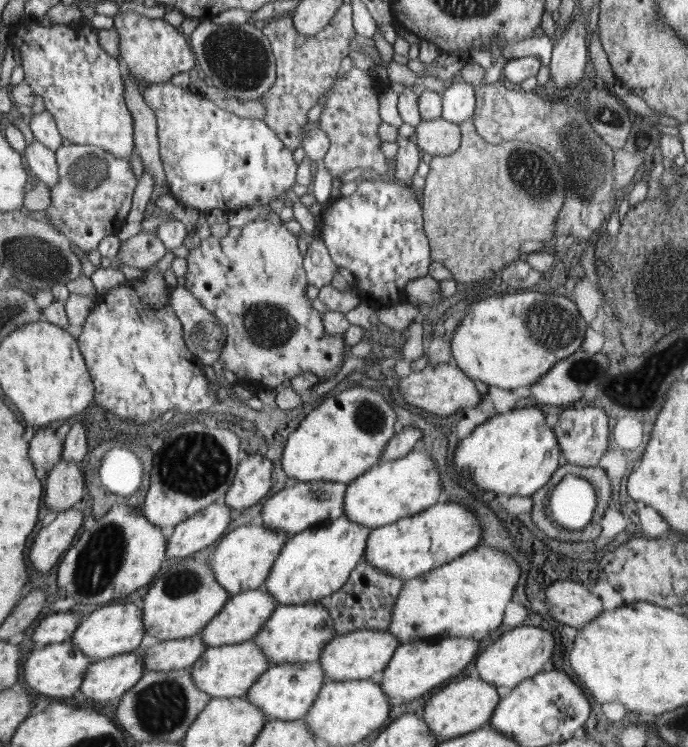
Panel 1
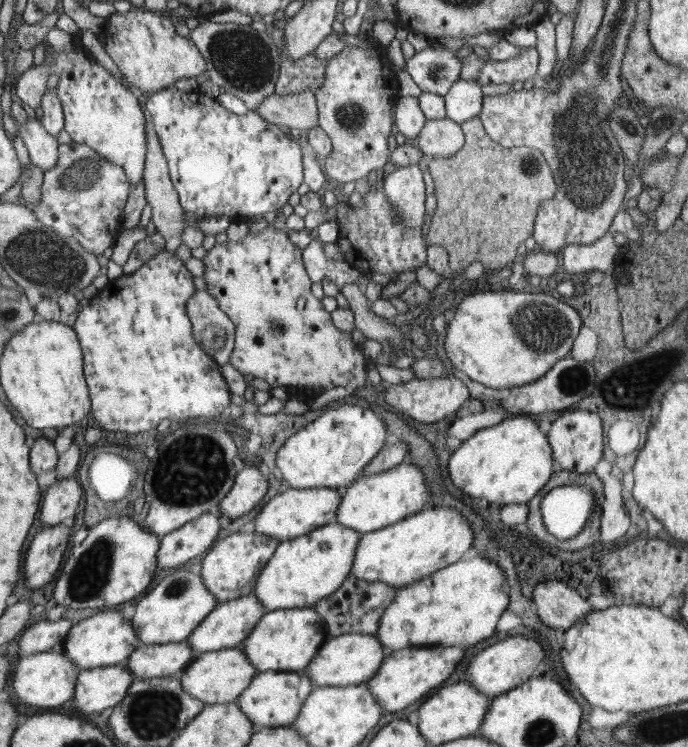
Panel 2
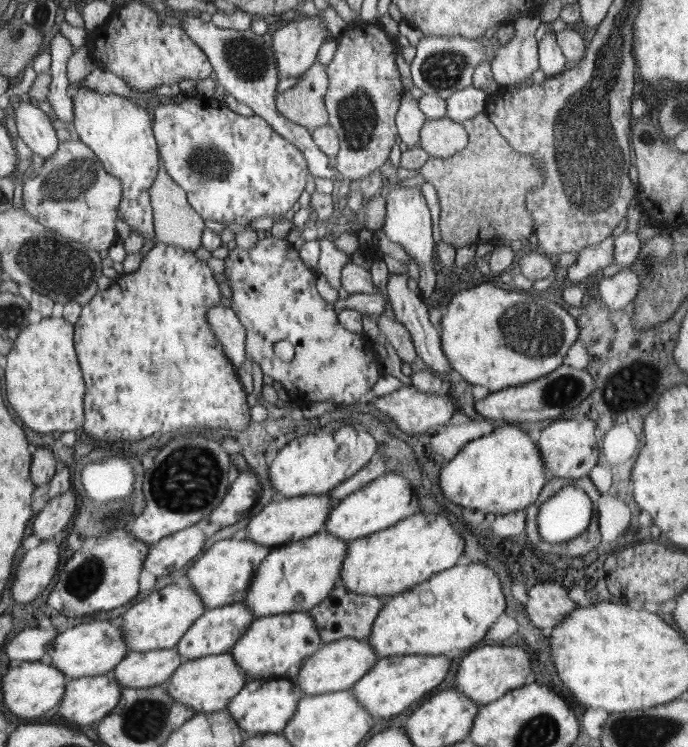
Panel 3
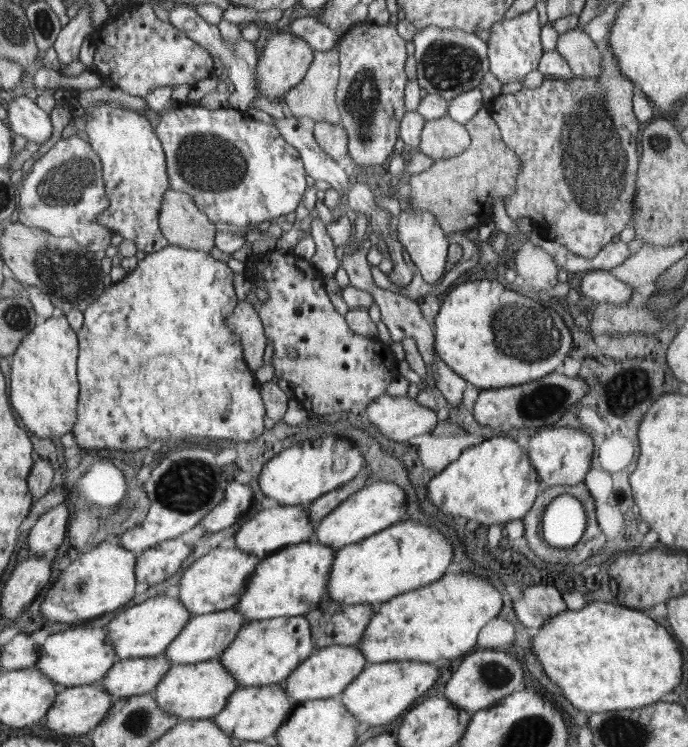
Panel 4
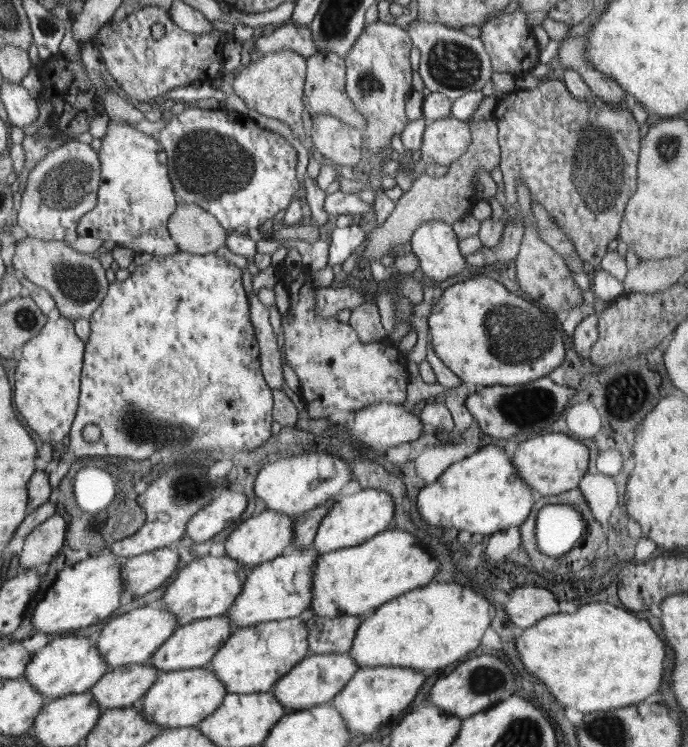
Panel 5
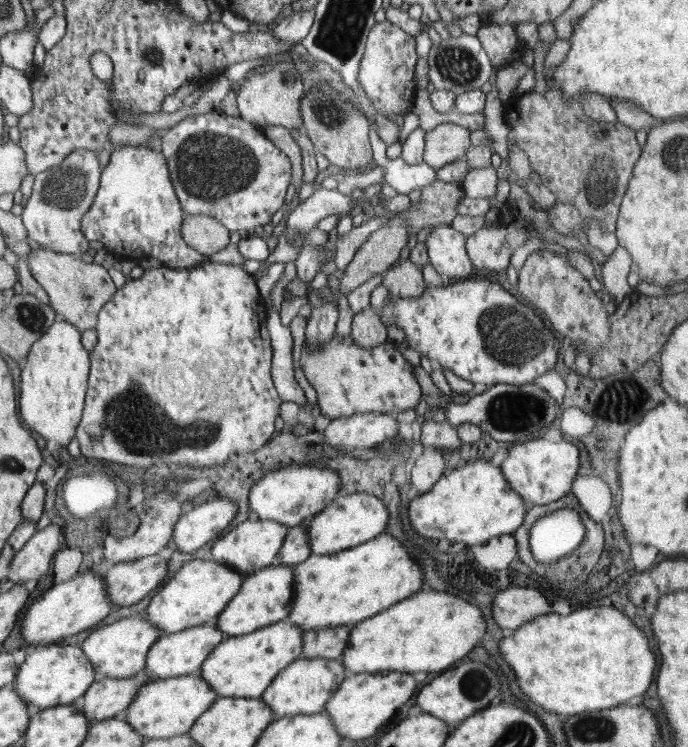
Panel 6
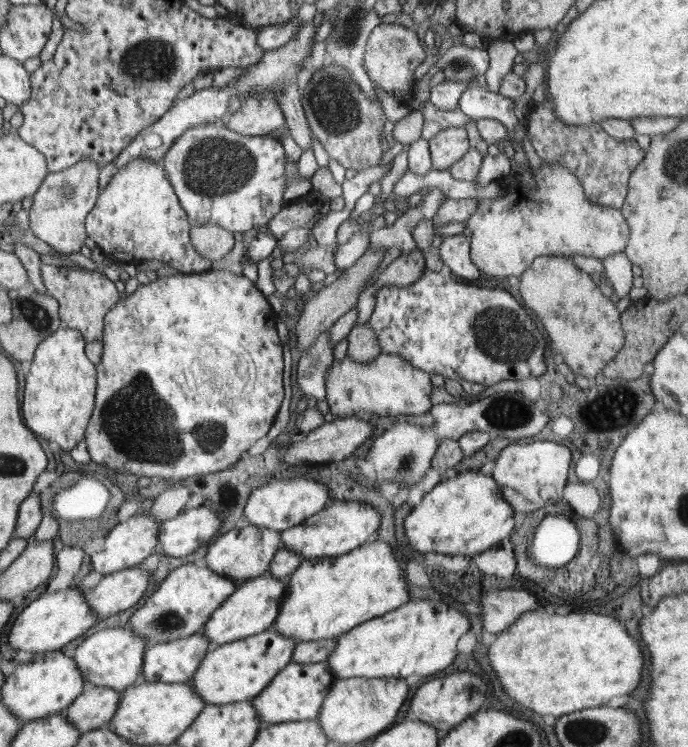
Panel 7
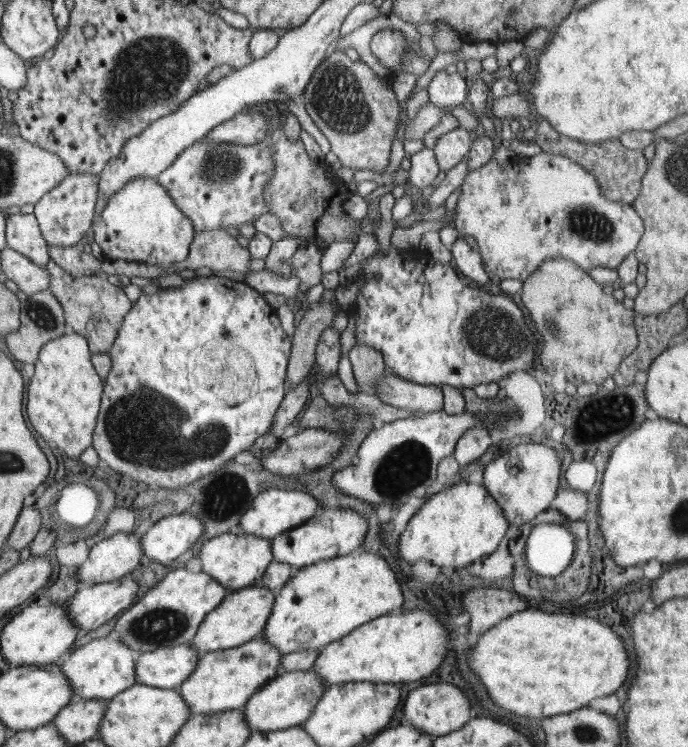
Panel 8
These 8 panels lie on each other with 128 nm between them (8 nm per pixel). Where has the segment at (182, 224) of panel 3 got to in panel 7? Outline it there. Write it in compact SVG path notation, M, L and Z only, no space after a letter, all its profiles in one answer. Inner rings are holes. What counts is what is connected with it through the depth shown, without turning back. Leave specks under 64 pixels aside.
M214 224L193 226L192 245L200 255L210 261L221 260L234 246L234 235L229 230Z

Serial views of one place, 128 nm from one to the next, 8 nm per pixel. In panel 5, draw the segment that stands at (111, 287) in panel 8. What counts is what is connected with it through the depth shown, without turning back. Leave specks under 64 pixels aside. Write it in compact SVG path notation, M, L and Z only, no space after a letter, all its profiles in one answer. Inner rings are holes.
M18 232L18 243L12 257L12 264L16 271L32 282L46 289L54 299L62 317L72 321L78 317L89 319L103 304L108 290L106 270L100 266L100 260L95 254L77 251L63 240L45 241L34 237L23 237Z

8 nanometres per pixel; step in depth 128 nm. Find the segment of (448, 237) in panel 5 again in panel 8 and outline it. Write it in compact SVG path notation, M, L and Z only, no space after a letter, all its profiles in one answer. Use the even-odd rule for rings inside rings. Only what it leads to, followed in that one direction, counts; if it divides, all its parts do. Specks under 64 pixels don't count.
M468 238L456 239L451 249L456 270L468 275L474 282L480 285L489 284L490 278L484 266L482 255L478 252L473 242Z

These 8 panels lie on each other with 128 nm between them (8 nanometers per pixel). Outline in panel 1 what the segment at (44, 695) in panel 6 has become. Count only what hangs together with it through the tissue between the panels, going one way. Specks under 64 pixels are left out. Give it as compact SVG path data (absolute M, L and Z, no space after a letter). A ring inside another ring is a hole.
M123 600L120 604L98 606L89 618L80 622L71 641L95 662L138 650L145 633L143 610L132 603L132 600Z

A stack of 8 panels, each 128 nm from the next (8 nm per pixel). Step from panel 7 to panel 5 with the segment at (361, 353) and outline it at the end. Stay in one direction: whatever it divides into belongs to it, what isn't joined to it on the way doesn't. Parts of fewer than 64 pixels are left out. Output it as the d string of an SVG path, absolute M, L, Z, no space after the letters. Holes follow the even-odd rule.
M364 302L352 310L349 325L364 343L387 339L388 332L380 322L380 312L374 302Z

